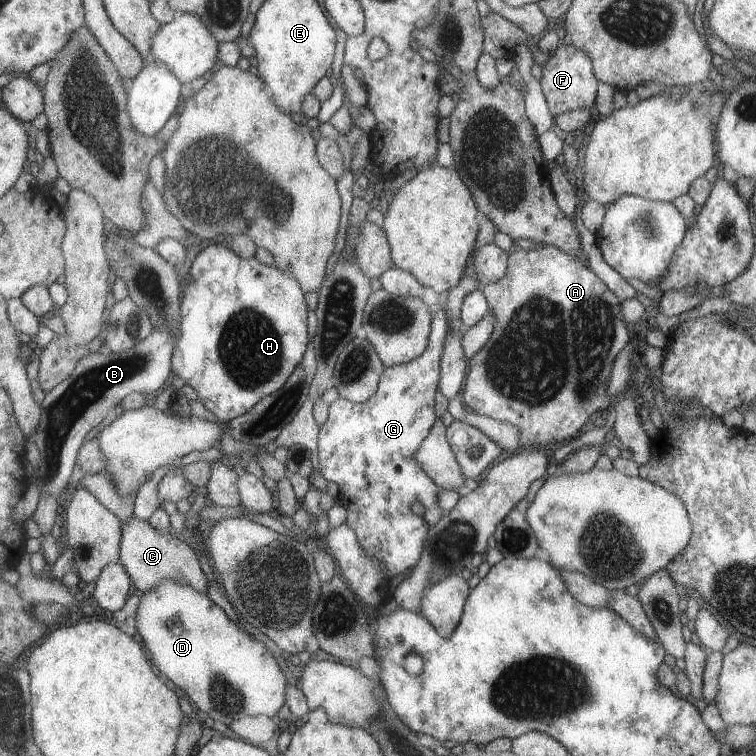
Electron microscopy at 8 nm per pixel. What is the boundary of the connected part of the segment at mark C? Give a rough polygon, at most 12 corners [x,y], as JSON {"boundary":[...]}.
{"boundary":[[147,520],[122,524],[118,562],[137,592],[163,578],[205,594],[195,552]]}

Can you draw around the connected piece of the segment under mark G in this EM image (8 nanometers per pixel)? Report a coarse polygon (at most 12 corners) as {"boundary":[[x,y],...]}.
{"boundary":[[444,303],[429,344],[341,397],[314,461],[388,579],[444,514],[413,458],[430,433]]}

